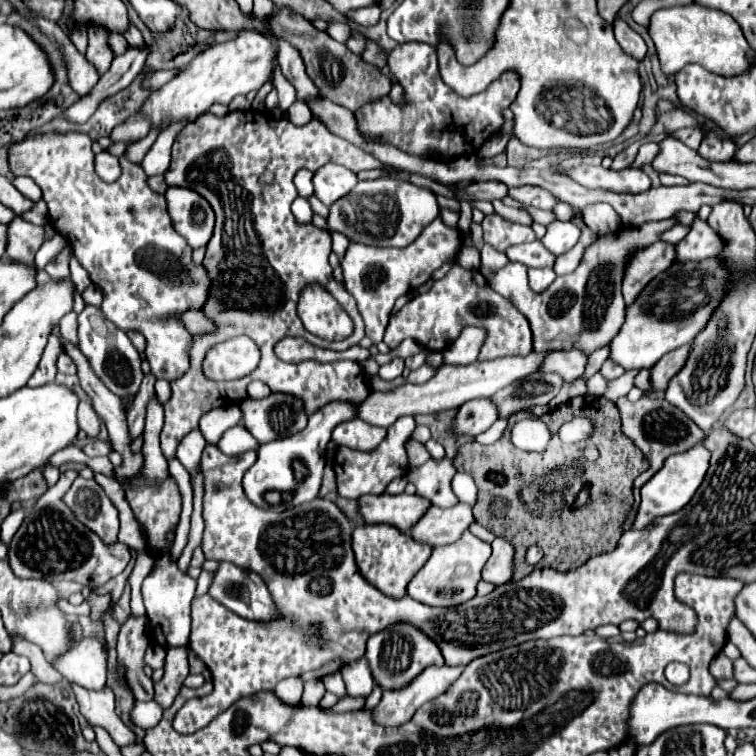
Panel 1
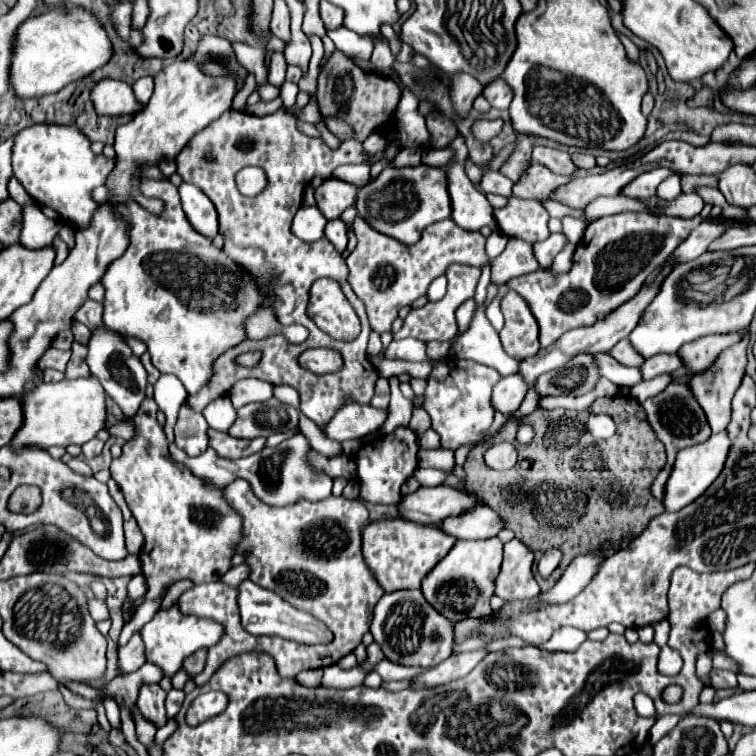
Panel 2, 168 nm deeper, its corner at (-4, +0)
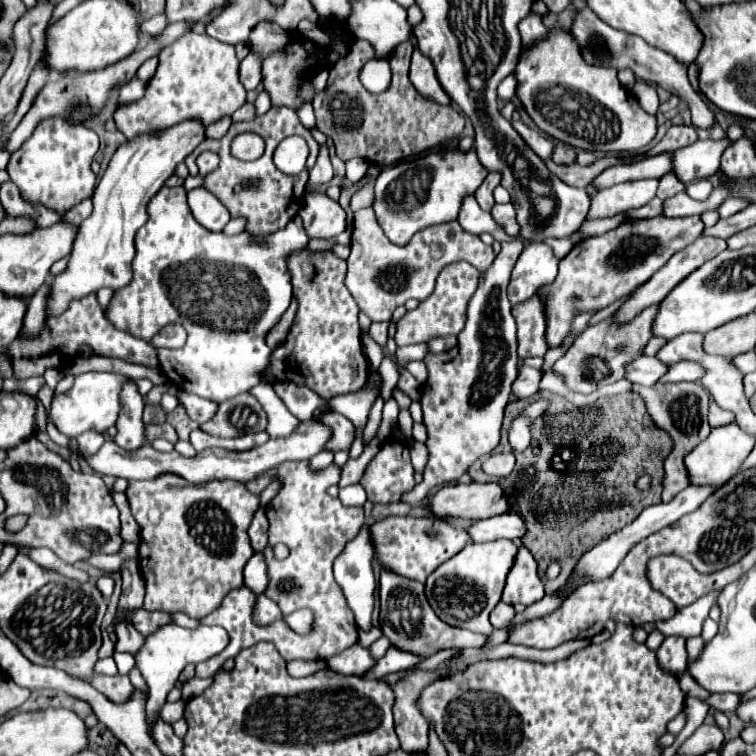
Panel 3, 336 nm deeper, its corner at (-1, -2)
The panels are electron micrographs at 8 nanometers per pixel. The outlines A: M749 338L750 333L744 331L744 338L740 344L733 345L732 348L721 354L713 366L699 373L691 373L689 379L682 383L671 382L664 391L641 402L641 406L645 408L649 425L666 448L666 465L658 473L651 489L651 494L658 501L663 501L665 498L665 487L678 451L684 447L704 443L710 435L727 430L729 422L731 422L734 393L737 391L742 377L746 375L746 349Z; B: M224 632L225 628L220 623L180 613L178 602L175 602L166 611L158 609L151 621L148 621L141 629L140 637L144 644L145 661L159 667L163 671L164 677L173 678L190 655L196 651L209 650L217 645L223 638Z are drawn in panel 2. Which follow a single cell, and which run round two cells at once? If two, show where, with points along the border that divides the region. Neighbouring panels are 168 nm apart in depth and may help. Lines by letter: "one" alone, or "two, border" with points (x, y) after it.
A: two, border (688, 380), (689, 388), (702, 408), (712, 433)
B: one

